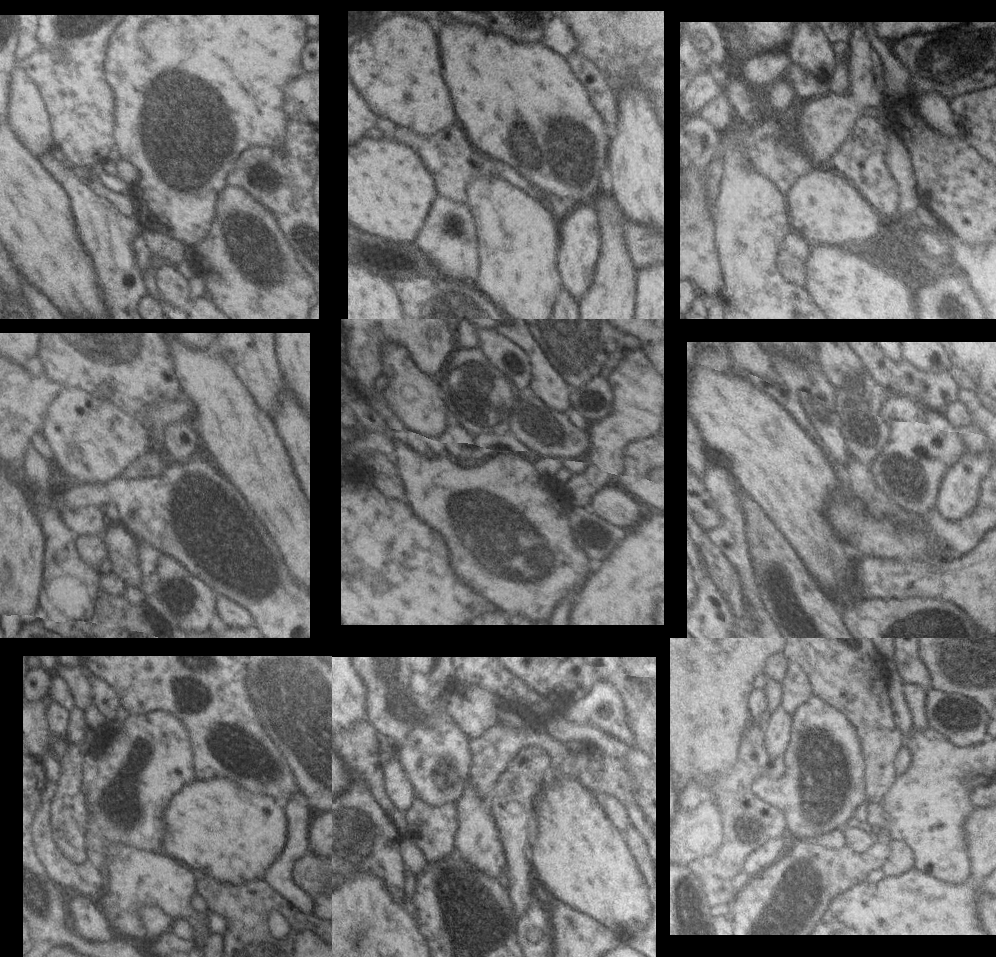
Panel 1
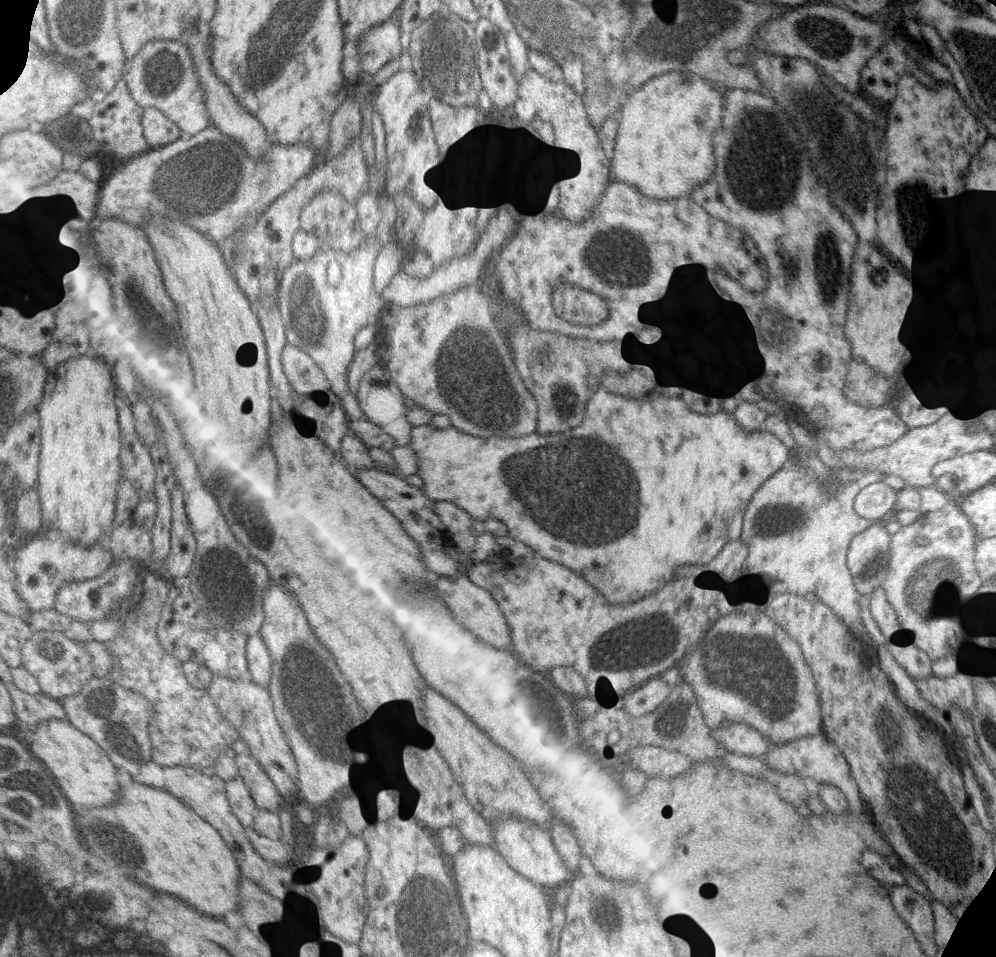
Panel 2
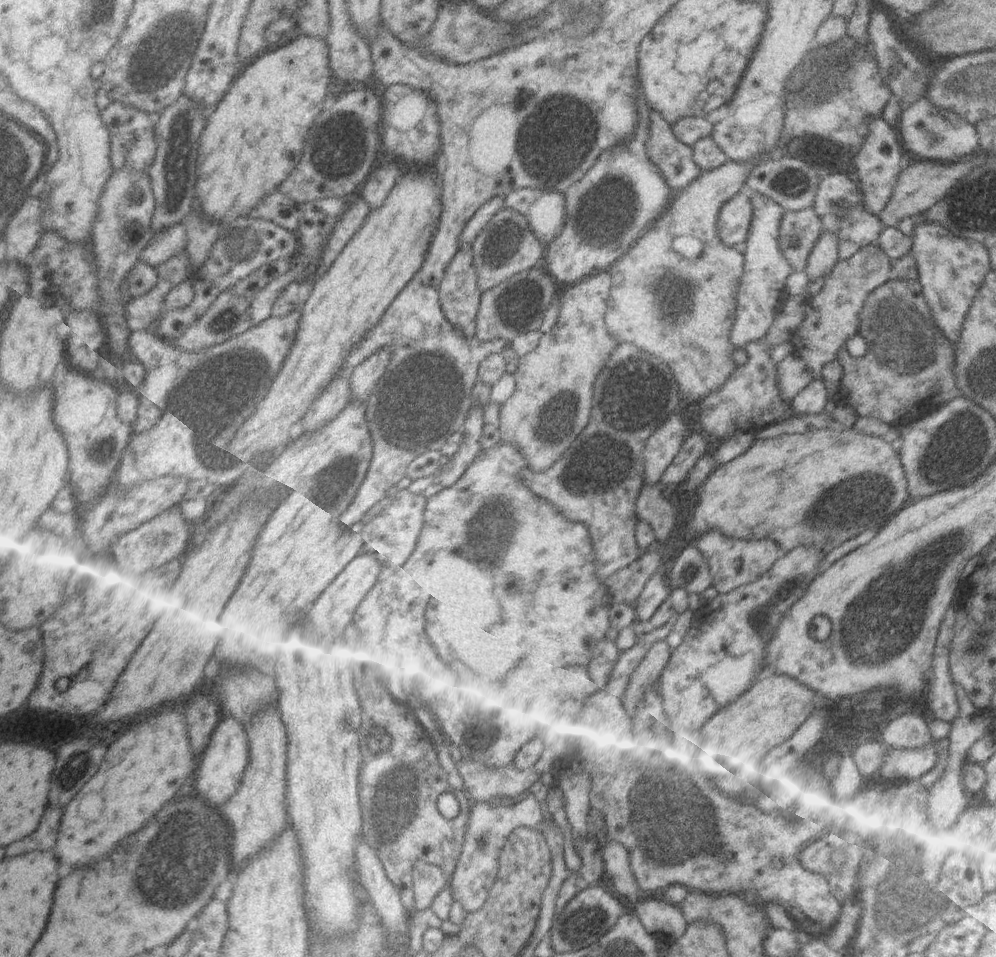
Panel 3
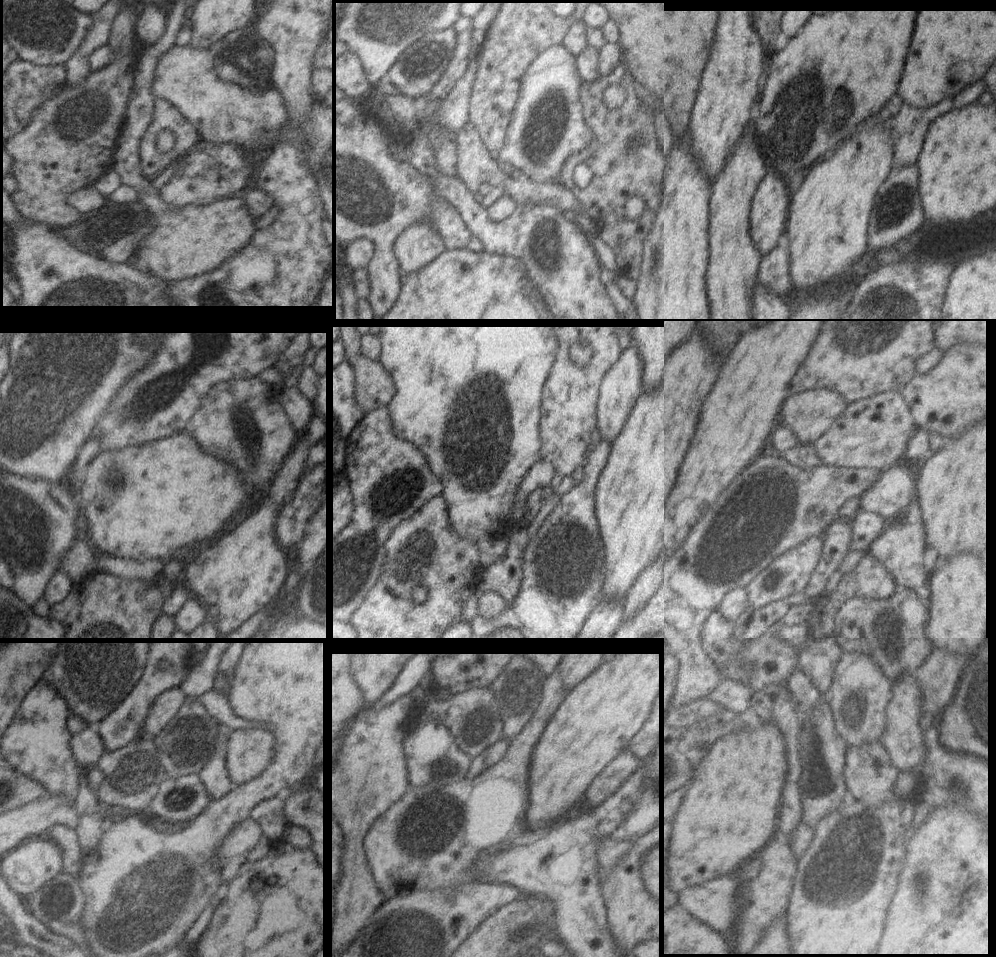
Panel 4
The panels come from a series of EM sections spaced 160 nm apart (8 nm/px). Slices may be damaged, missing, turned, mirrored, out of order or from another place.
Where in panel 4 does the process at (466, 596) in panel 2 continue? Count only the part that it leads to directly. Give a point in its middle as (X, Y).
(619, 390)

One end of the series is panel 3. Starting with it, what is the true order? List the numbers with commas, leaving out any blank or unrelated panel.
3, 4, 1, 2

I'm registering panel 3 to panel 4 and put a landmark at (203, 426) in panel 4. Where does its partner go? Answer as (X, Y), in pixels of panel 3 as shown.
(773, 542)

